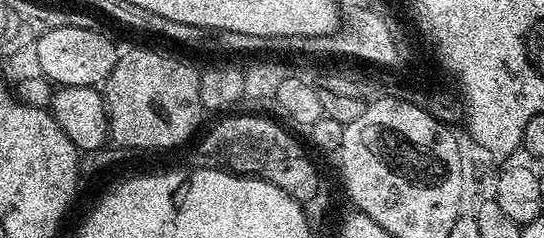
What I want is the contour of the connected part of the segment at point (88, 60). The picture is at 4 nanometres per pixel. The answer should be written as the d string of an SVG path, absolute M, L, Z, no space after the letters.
M54 28L37 40L34 47L39 73L57 87L94 86L99 87L110 76L118 57L118 49L96 28Z

